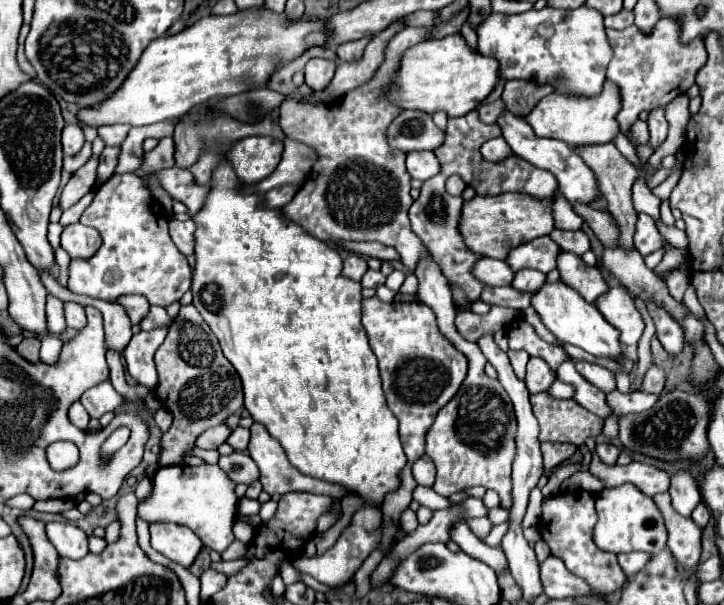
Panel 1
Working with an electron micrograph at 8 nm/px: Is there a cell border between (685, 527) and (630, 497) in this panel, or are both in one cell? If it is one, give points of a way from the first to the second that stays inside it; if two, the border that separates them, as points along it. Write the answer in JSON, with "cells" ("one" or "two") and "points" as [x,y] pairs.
{"cells":"two","points":[[653,497],[656,506],[658,506],[660,512],[662,512],[662,516],[664,517],[664,522],[668,531],[666,544],[667,547]]}

